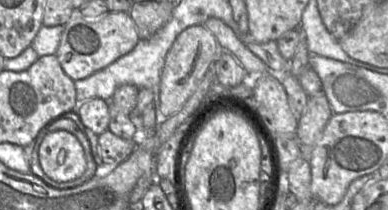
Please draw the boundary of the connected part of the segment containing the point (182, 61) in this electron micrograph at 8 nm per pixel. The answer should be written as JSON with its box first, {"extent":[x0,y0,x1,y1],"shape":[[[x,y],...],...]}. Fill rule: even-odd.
{"extent":[159,25,221,117],"shape":[[[193,25],[184,29],[166,54],[160,75],[159,100],[164,117],[176,114],[195,91],[199,81],[210,69],[221,48],[215,36],[205,25]]]}

